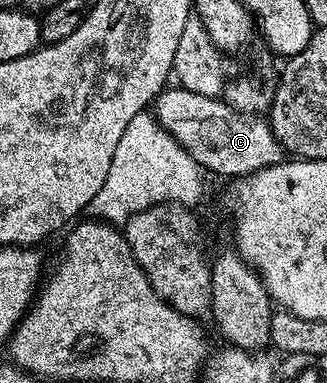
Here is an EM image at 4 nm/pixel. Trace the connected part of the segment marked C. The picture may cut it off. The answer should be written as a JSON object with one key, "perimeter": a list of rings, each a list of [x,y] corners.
{"perimeter":[[[167,87],[154,98],[152,112],[160,127],[211,174],[219,173],[225,179],[247,177],[249,173],[279,165],[284,160],[282,144],[274,137],[269,120],[239,113],[217,97],[196,95],[196,91],[181,87]]]}

